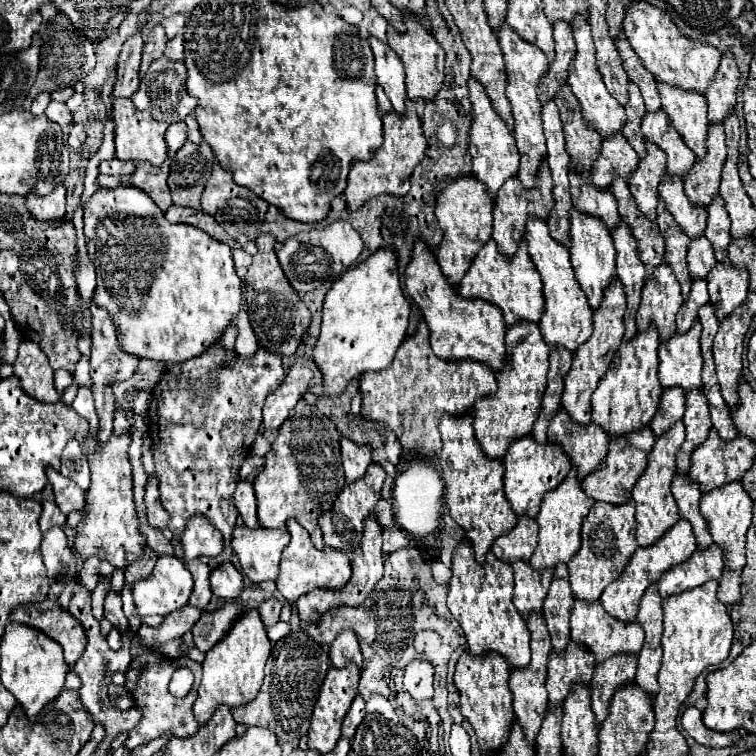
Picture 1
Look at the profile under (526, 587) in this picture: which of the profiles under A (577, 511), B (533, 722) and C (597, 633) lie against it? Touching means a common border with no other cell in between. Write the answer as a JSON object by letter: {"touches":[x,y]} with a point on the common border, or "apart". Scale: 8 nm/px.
{"A":{"touches":[538,569]},"B":{"touches":[534,615]},"C":"apart"}

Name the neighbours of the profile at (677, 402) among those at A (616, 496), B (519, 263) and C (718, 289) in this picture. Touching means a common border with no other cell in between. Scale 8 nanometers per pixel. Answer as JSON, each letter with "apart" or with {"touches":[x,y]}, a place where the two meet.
{"A":{"touches":[652,431]},"B":"apart","C":"apart"}

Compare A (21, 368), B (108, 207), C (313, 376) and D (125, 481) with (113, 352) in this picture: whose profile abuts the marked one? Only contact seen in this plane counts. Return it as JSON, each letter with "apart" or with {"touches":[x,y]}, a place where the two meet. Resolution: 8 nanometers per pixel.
{"A":"apart","B":{"touches":[115,330]},"C":"apart","D":{"touches":[106,442]}}

